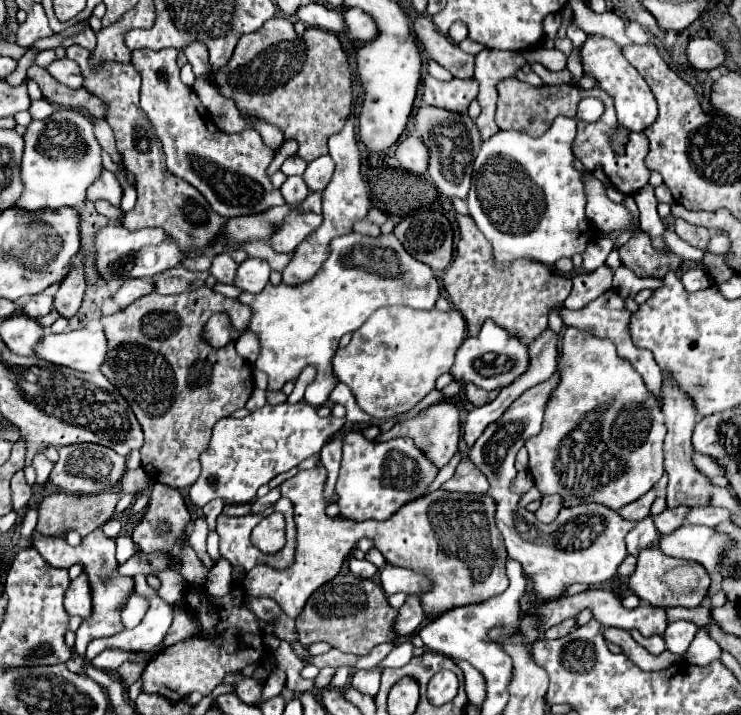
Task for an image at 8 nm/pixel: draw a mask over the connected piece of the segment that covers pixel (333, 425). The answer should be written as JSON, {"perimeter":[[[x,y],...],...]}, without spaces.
{"perimeter":[[[285,402],[285,404],[279,404],[279,406],[265,404],[263,408],[255,410],[247,418],[241,418],[241,420],[239,418],[223,418],[215,424],[211,444],[205,450],[205,454],[201,456],[203,470],[201,470],[199,480],[195,484],[191,484],[189,498],[197,508],[203,508],[213,498],[221,498],[227,504],[247,504],[247,502],[255,500],[255,494],[257,494],[259,486],[267,484],[277,474],[295,468],[305,458],[319,454],[319,450],[325,446],[325,442],[331,436],[335,436],[343,428],[343,424],[345,424],[345,420],[341,420],[341,418],[333,418],[333,416],[331,418],[321,418],[321,416],[317,416],[317,410],[307,402],[297,402],[297,404],[287,404]]]}

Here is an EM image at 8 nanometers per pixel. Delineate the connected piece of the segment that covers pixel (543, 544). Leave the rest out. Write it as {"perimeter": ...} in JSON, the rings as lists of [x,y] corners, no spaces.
{"perimeter":[[[555,372],[547,382],[537,384],[525,394],[521,394],[497,422],[487,426],[487,430],[481,434],[481,438],[475,442],[475,446],[471,446],[467,454],[467,458],[471,458],[471,462],[479,466],[479,470],[483,470],[483,474],[489,480],[491,486],[489,494],[497,504],[495,524],[505,538],[509,558],[519,560],[523,564],[523,574],[533,580],[535,592],[541,600],[559,598],[563,586],[573,582],[595,586],[613,578],[617,566],[627,556],[625,536],[635,526],[635,522],[627,522],[625,518],[621,518],[617,510],[599,506],[599,502],[589,502],[589,504],[583,502],[573,508],[563,508],[561,514],[557,516],[557,522],[551,524],[543,524],[525,508],[519,508],[521,494],[515,494],[511,490],[511,482],[515,480],[517,474],[513,466],[515,454],[525,444],[525,438],[531,432],[541,430],[545,404],[557,380],[559,378]]]}

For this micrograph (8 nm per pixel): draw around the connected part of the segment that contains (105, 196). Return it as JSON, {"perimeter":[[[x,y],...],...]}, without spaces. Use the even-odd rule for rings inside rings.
{"perimeter":[[[103,170],[103,174],[99,176],[99,182],[93,182],[91,188],[87,190],[87,200],[91,202],[107,200],[111,202],[111,206],[121,206],[121,198],[123,198],[123,188],[119,180],[107,170]]]}

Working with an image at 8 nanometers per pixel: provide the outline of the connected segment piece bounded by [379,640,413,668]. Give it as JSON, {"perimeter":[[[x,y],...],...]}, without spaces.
{"perimeter":[[[405,640],[405,642],[399,642],[393,648],[393,652],[379,666],[381,668],[401,668],[411,660],[411,656],[413,656],[413,644],[409,640]]]}

